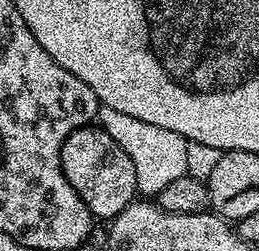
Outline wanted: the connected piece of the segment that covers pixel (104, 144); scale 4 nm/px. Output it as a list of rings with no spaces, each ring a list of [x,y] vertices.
[[[90,124],[71,132],[61,149],[61,167],[63,176],[75,188],[79,200],[87,204],[94,219],[111,220],[123,212],[123,208],[130,206],[138,197],[135,167],[131,164],[127,152],[107,136],[107,132],[100,125]]]

